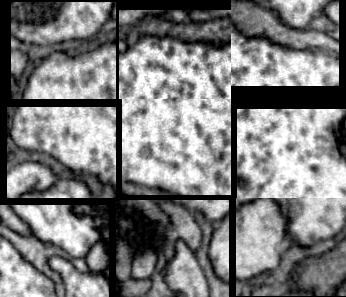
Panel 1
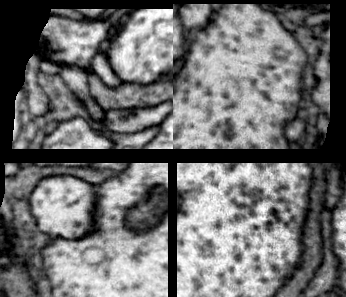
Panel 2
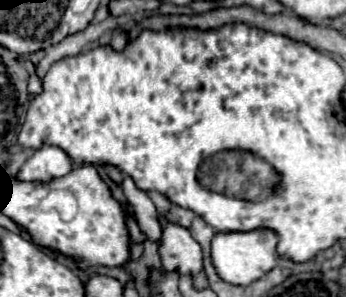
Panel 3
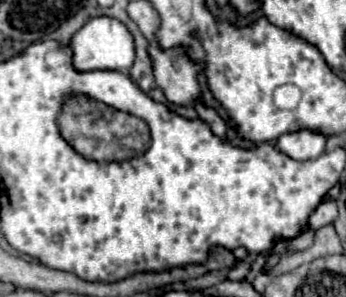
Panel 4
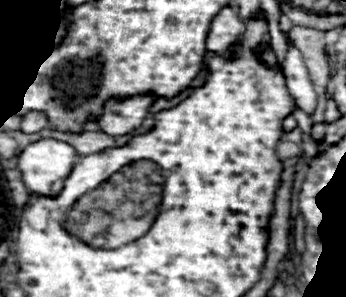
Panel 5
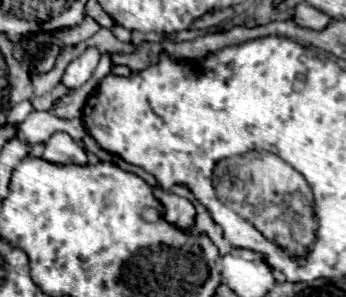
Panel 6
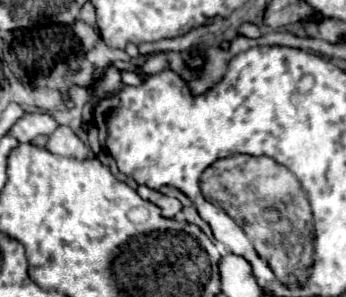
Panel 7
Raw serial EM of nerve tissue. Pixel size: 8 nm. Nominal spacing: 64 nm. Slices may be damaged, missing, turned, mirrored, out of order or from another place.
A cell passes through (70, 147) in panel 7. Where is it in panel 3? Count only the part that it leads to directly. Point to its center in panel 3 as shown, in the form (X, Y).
(47, 164)

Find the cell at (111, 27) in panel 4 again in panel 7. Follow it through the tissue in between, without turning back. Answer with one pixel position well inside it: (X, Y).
(237, 281)

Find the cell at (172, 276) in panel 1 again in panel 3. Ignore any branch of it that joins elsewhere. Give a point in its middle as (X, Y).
(180, 253)

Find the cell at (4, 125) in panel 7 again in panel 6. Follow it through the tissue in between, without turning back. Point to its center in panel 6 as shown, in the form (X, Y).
(17, 116)

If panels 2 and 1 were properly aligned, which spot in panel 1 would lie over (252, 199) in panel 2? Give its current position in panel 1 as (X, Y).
(193, 95)

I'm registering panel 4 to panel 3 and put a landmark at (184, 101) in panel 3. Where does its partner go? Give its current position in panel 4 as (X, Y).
(166, 206)

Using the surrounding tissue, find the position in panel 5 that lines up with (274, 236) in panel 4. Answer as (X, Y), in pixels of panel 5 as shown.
(290, 87)

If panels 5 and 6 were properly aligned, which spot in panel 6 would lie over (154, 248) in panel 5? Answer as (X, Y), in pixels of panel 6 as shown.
(282, 143)

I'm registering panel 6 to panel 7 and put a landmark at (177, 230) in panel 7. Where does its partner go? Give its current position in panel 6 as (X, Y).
(185, 233)

